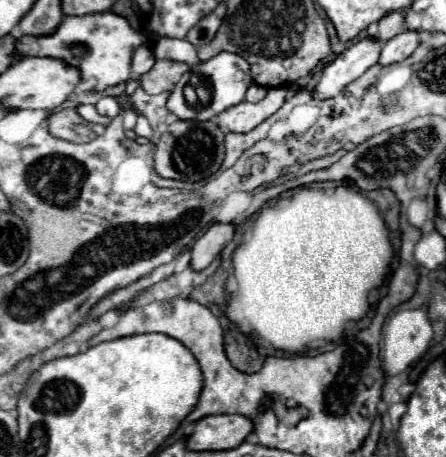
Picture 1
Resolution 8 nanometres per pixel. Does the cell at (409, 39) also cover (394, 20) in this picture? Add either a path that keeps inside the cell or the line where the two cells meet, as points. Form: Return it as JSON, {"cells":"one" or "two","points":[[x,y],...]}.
{"cells":"two","points":[[385,43],[388,40],[390,40],[390,38],[395,38],[398,34],[400,34],[400,32],[404,32],[404,30],[407,29]]}

